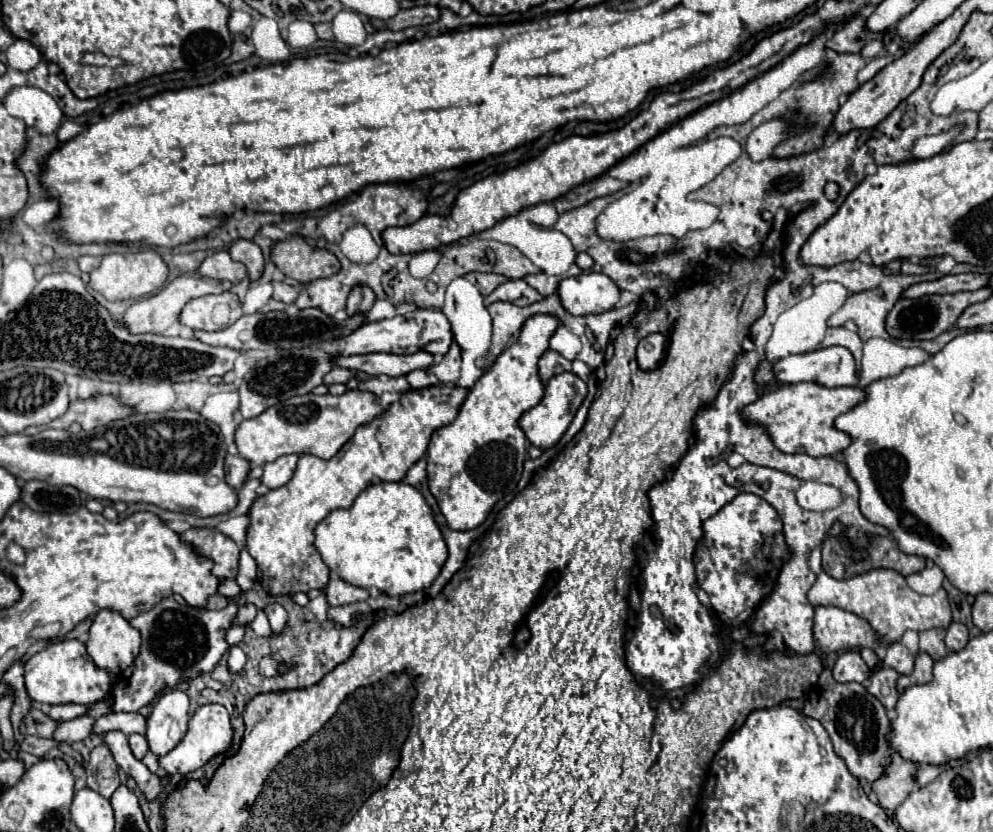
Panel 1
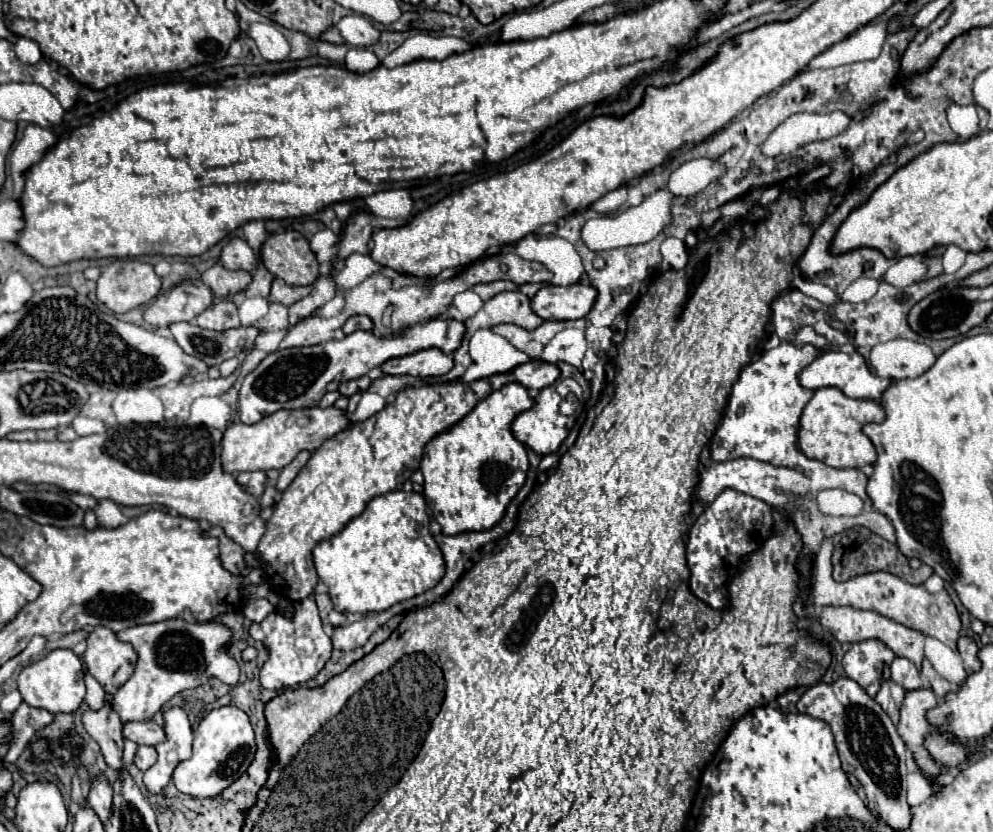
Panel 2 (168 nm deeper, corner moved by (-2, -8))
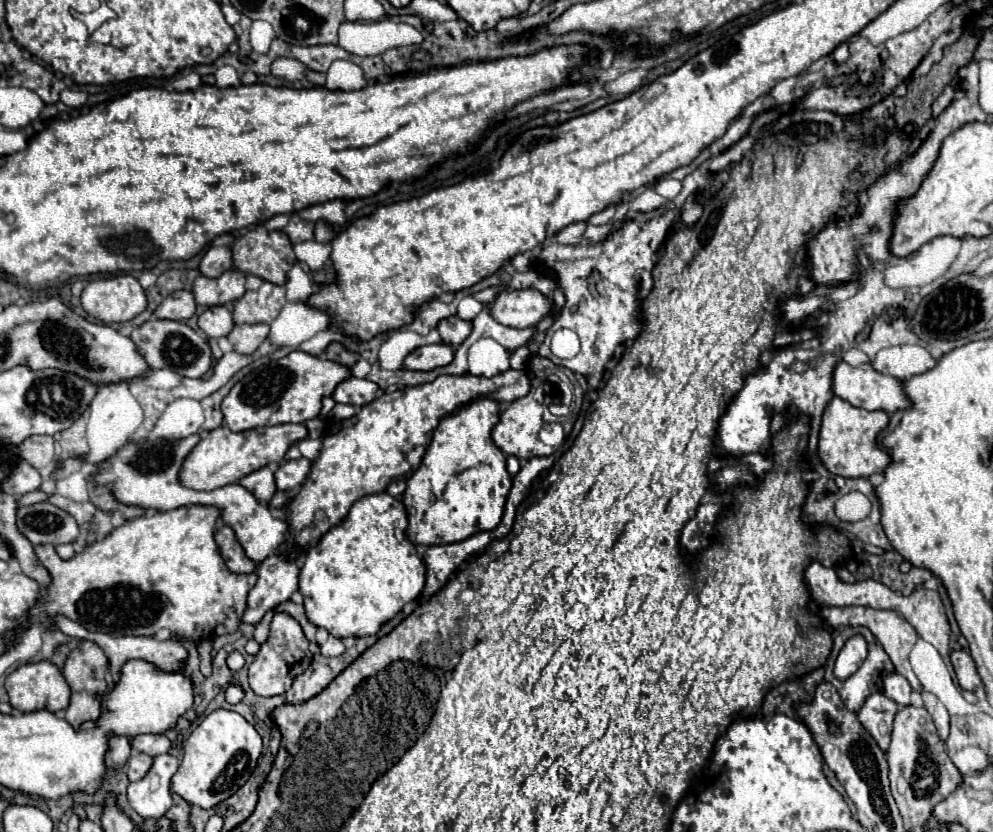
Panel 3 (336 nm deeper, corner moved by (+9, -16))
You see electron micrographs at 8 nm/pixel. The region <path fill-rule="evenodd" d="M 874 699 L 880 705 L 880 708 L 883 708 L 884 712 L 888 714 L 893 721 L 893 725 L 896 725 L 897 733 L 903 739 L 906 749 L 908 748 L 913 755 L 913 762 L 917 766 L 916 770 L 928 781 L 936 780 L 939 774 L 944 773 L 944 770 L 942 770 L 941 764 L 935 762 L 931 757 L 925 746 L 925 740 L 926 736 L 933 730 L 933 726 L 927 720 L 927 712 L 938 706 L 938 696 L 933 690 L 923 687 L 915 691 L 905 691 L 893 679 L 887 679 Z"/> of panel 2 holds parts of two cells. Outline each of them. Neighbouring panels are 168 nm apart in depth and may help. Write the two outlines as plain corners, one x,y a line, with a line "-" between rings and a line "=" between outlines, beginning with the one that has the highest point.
887,679
882,684
879,693
874,697
875,701
883,708
889,718
893,721
893,725
898,725
900,720
900,709
905,699
906,691
903,687
899,687
893,679
=
920,688
906,691
905,699
900,709
900,720
896,730
906,749
913,755
913,762
923,778
934,781
939,774
944,773
941,764
933,760
925,746
926,736
933,730
927,720
927,712
938,706
938,696
931,689

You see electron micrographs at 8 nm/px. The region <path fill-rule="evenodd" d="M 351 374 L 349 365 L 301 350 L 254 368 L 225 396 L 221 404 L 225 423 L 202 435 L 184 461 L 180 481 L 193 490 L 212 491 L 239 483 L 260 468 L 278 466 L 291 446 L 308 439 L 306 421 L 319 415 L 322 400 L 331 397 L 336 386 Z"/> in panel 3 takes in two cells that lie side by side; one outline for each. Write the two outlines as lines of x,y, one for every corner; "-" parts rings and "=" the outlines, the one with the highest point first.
295,350
276,362
254,368
232,386
221,404
224,424
232,432
242,432
275,424
306,423
319,415
322,400
331,397
336,386
351,374
349,365
=
305,423
275,424
242,432
232,432
223,424
202,435
198,445
184,461
180,481
187,488
201,491
212,491
221,486
239,483
244,476
260,468
278,466
291,446
308,437
309,431

